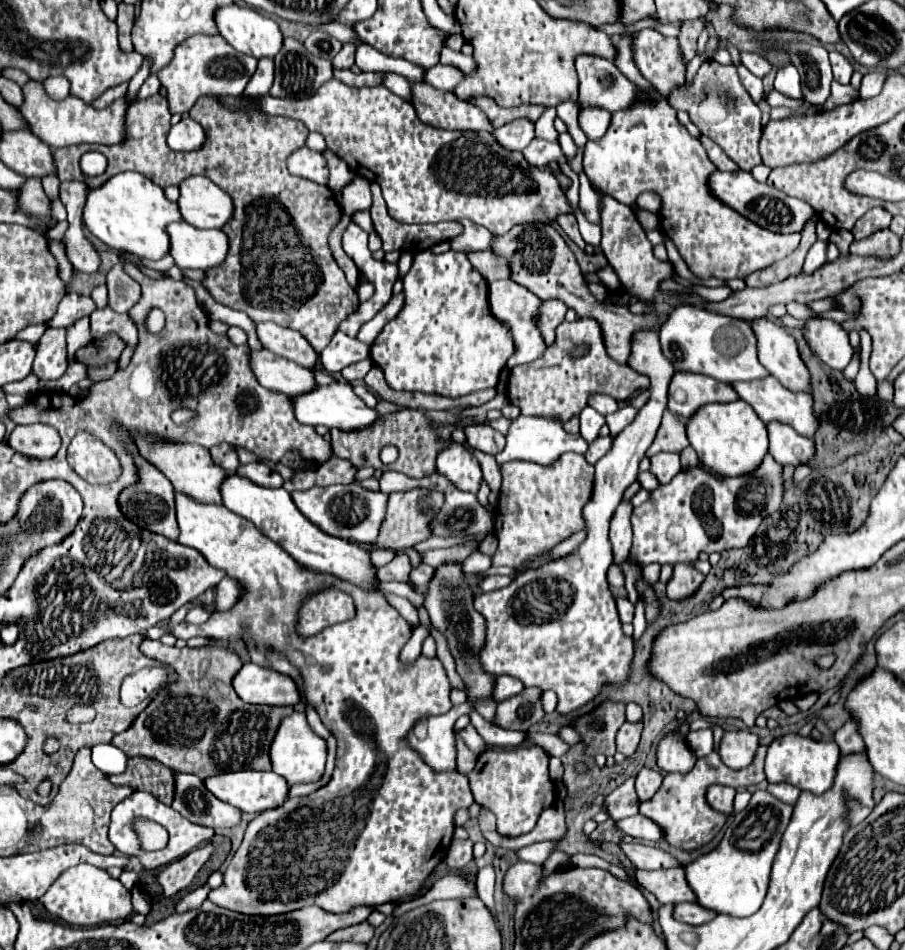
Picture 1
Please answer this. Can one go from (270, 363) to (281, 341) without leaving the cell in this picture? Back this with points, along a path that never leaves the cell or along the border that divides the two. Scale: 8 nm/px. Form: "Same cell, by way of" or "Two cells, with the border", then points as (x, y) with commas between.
Two cells, with the border (261, 347), (267, 348), (274, 352), (274, 354), (287, 358), (300, 366), (312, 369)

